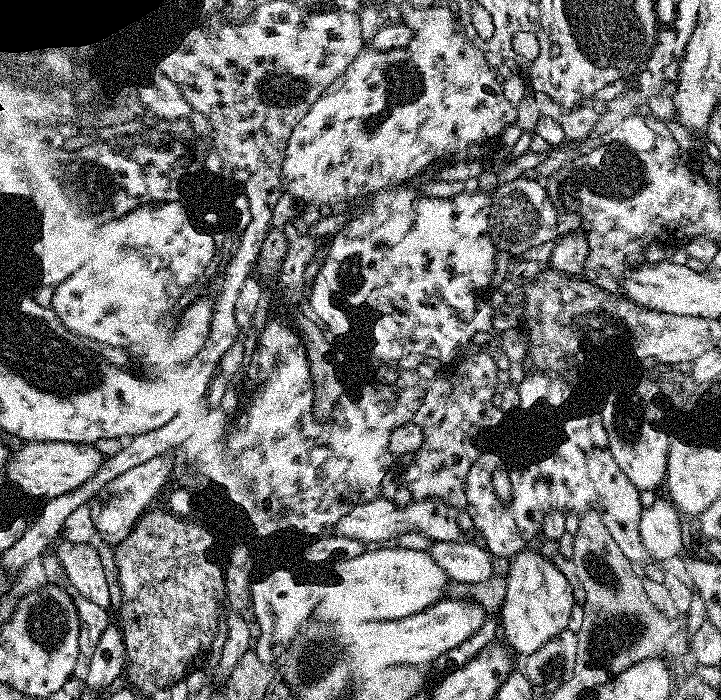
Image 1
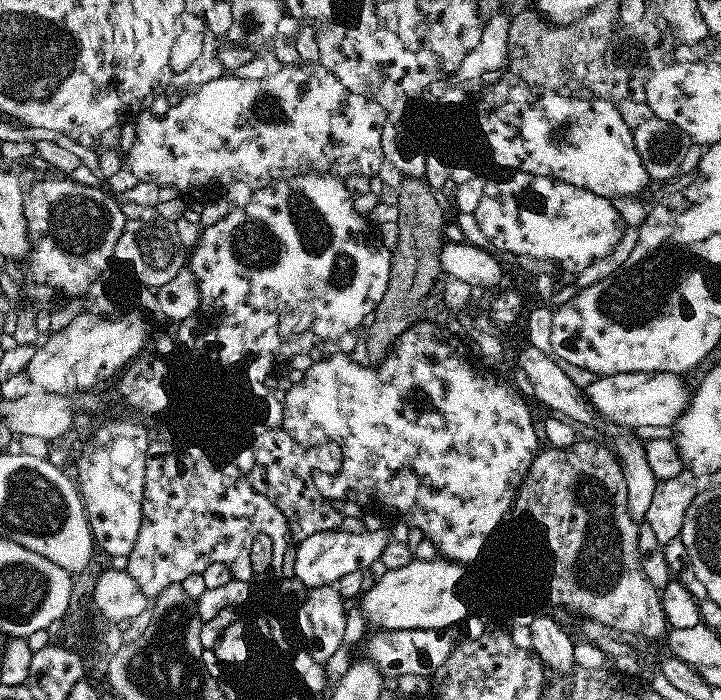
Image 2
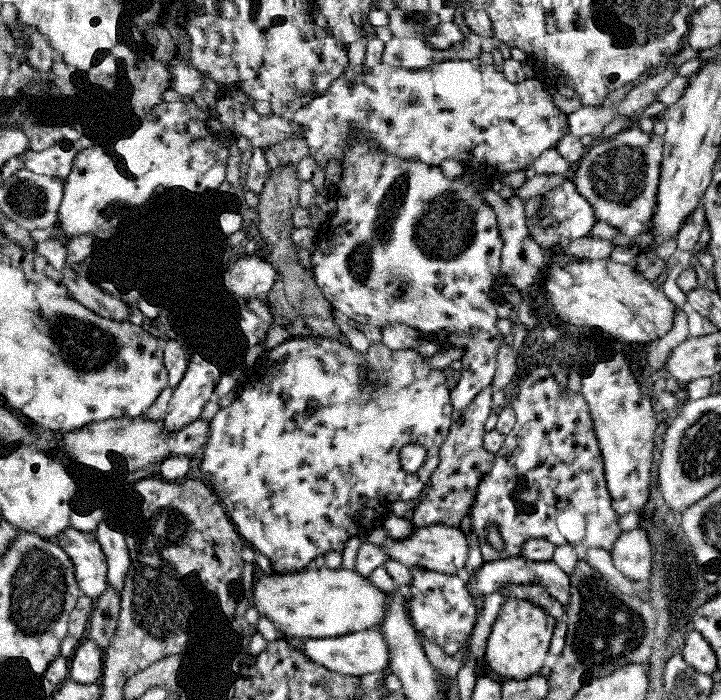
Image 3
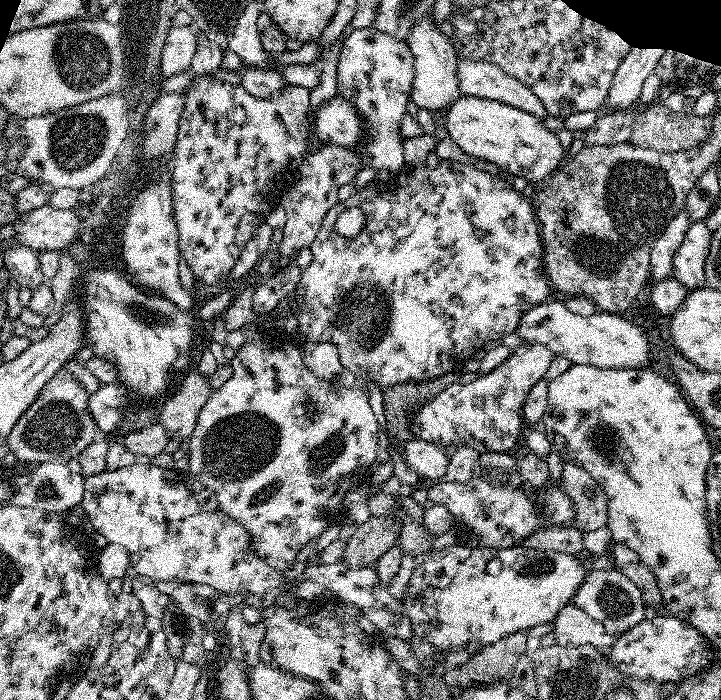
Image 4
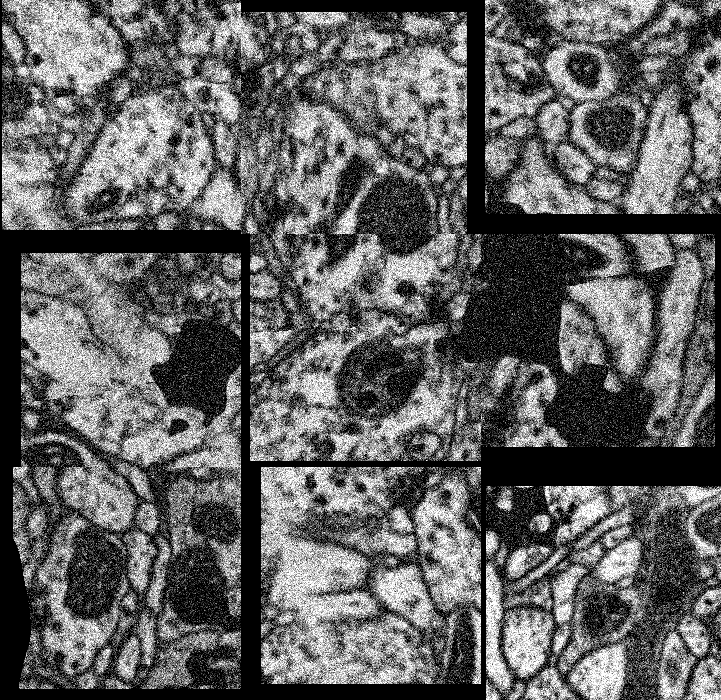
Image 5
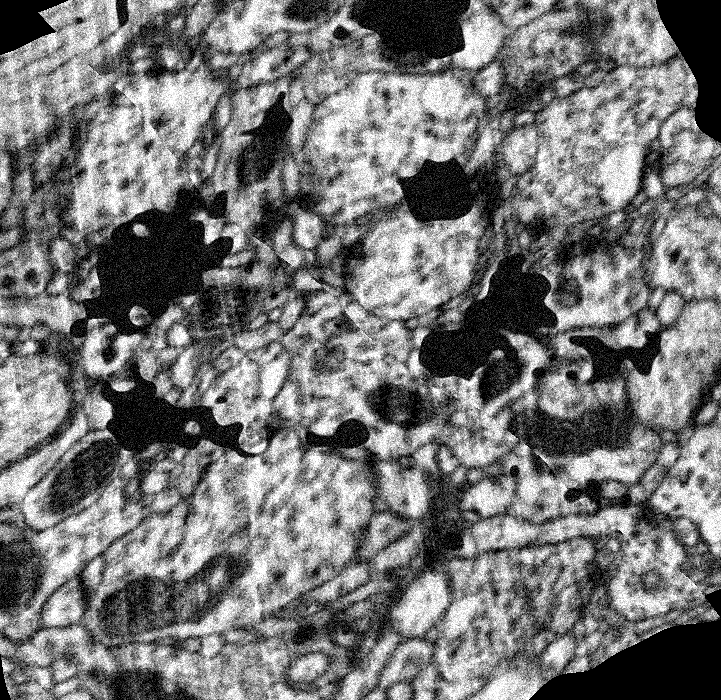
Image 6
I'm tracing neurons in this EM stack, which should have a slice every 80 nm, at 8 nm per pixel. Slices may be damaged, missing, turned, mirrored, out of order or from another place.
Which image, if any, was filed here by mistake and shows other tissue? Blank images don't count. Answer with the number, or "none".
6

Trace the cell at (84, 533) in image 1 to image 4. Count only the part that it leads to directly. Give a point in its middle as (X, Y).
(668, 295)

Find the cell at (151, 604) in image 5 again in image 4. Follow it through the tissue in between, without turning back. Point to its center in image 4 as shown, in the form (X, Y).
(662, 251)

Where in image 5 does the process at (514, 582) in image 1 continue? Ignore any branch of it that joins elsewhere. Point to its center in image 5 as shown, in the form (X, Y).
(527, 636)

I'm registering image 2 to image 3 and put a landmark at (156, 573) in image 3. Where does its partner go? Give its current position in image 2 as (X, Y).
(599, 535)

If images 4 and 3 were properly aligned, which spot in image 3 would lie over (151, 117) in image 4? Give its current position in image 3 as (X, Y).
(638, 490)

